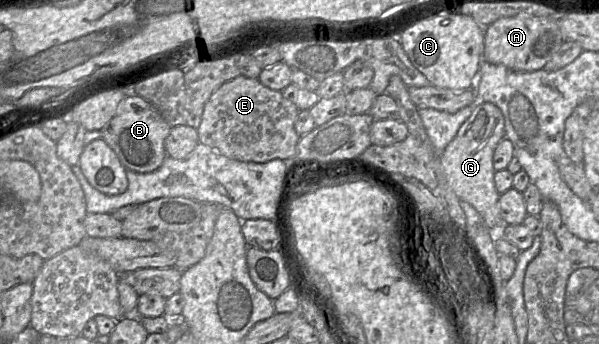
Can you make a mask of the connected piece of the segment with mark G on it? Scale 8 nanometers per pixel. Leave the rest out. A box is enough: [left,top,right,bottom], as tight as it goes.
[439,100,505,231]

